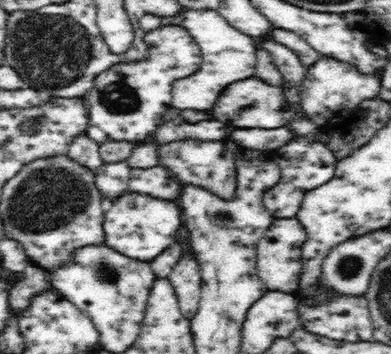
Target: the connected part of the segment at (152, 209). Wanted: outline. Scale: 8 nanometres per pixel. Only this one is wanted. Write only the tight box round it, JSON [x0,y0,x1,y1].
[103,190,181,262]

